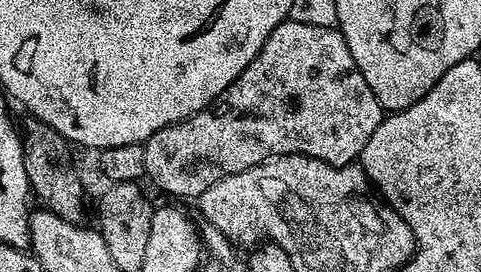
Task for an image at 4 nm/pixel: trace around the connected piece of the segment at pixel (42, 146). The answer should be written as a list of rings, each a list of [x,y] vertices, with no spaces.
[[[30,121],[29,135],[24,135],[25,167],[29,177],[29,189],[41,197],[40,205],[44,209],[58,214],[63,220],[80,223],[81,209],[85,206],[85,190],[77,179],[77,170],[73,167],[73,158],[69,155],[70,143],[59,132],[43,122]]]

